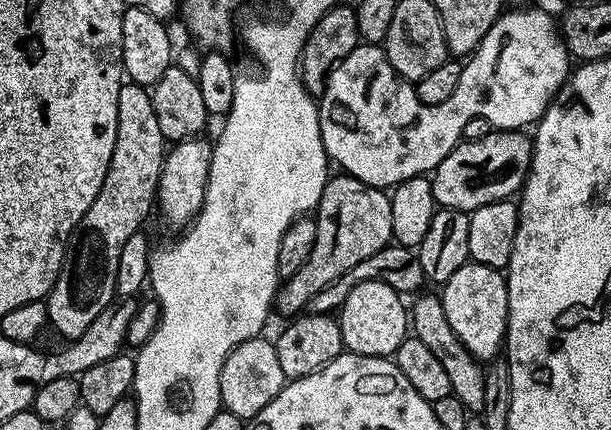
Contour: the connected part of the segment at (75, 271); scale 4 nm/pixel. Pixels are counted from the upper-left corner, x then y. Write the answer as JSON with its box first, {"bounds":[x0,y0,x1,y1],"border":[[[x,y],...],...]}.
{"bounds":[47,81,167,340],"border":[[[126,81],[119,92],[119,120],[117,121],[117,131],[115,132],[115,152],[111,152],[111,164],[107,168],[107,176],[103,180],[103,188],[99,188],[99,196],[95,196],[95,200],[91,200],[91,208],[87,208],[83,220],[79,220],[79,224],[73,229],[73,234],[65,247],[65,259],[61,265],[61,271],[55,280],[53,289],[47,295],[47,305],[49,307],[48,325],[50,327],[54,326],[65,337],[65,340],[83,336],[83,332],[87,332],[91,320],[95,320],[95,316],[99,316],[99,312],[103,312],[103,308],[107,308],[115,301],[115,272],[119,272],[119,256],[123,253],[123,244],[127,244],[127,236],[138,233],[144,227],[141,225],[144,224],[145,217],[151,212],[154,213],[157,200],[157,181],[161,179],[161,169],[165,163],[166,153],[167,143],[163,132],[159,132],[159,120],[155,116],[152,93],[146,87],[139,86],[135,82]]]}

